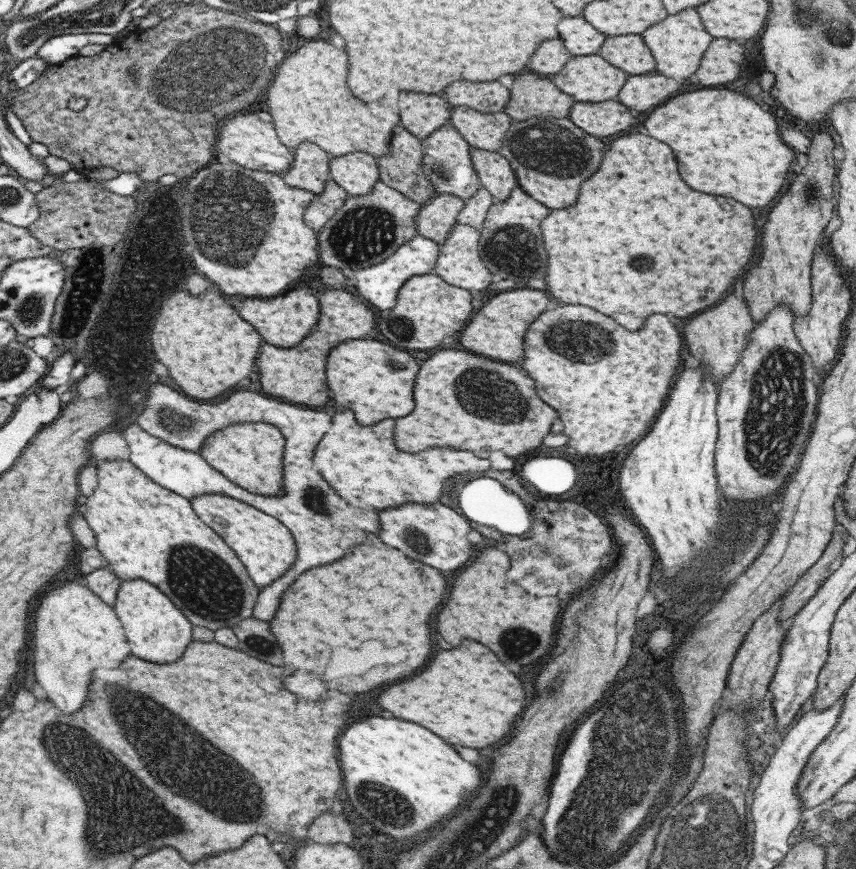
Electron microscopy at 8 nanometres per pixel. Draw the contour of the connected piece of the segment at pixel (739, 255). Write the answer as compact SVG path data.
M629 133L612 140L604 149L602 164L598 168L598 172L592 174L590 180L584 182L584 186L580 188L580 200L576 200L576 202L578 204L574 204L572 208L552 210L550 216L546 216L544 224L540 226L542 236L544 236L544 246L548 248L548 266L546 266L548 290L558 300L562 300L566 304L590 306L590 308L613 318L618 325L626 329L633 329L639 323L638 320L630 320L630 318L646 318L648 314L674 314L678 318L684 318L688 314L696 314L704 308L714 306L718 300L724 298L724 294L730 290L734 280L748 268L750 252L752 252L752 258L756 256L758 232L756 232L754 214L750 212L750 208L736 200L724 198L724 196L708 196L708 194L688 188L688 184L678 176L678 162L674 158L672 150L666 144L652 140L650 136L644 136L644 134Z

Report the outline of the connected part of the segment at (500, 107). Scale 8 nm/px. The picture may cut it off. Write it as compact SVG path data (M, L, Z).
M456 80L442 94L453 106L466 105L483 113L495 113L505 110L510 91L499 81L468 82Z

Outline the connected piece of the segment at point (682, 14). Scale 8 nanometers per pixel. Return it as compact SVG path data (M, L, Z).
M685 8L676 14L668 15L659 23L649 26L642 35L656 61L656 71L681 82L686 78L689 80L693 78L693 74L700 68L703 54L713 39L704 28L695 8Z

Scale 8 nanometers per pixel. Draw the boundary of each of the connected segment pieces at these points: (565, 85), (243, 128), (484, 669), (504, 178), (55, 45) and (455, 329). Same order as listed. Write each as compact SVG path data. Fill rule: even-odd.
M599 54L572 56L552 82L575 101L601 103L616 100L627 75Z
M238 112L225 120L220 127L220 134L217 136L217 150L241 167L273 172L280 176L294 162L293 151L280 142L275 126L271 122L260 120L256 114Z
M466 640L452 650L438 650L424 670L388 686L378 702L392 716L420 724L448 744L484 748L500 742L512 730L508 724L514 724L524 710L526 694L520 680L486 646Z
M471 148L471 159L479 183L495 200L505 201L516 187L520 187L511 164L497 151Z
M86 33L65 34L49 38L42 47L38 49L37 57L52 62L52 65L68 60L78 55L83 46L89 44L110 44L114 40L111 34Z
M434 273L406 280L397 296L396 306L378 312L377 328L399 349L437 350L448 336L462 332L476 311L472 307L473 292L456 287Z

